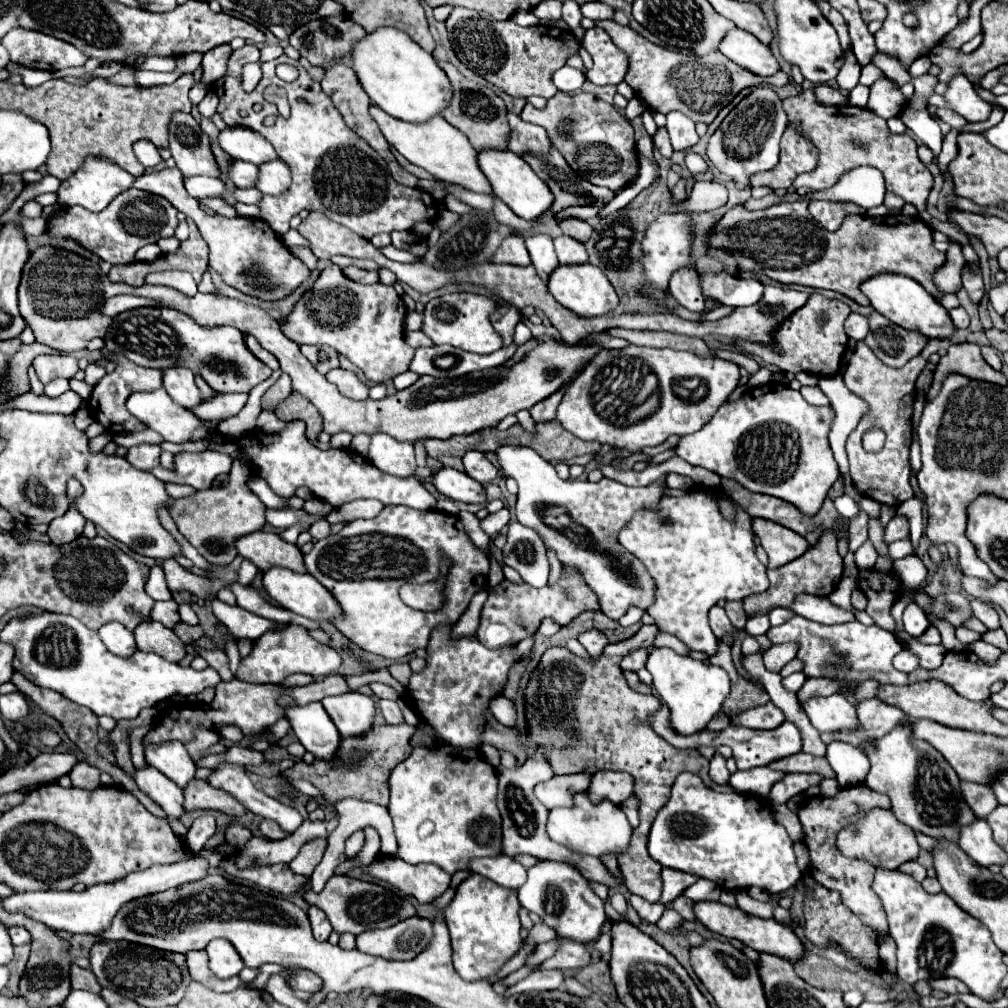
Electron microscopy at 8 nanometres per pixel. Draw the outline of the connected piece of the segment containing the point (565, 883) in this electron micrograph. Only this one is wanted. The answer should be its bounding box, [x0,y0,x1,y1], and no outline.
[518,860,606,942]

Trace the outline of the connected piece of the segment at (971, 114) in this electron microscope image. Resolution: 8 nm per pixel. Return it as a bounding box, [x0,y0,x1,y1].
[944,74,992,122]

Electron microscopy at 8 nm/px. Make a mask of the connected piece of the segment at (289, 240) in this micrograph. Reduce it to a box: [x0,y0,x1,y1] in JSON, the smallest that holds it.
[282,230,310,248]

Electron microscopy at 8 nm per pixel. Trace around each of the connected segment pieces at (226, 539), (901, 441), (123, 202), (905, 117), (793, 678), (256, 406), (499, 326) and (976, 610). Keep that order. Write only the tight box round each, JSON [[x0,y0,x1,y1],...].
[[170,459,266,564],[844,342,926,506],[48,188,176,264],[900,106,942,163],[782,672,806,692],[218,369,281,438],[490,304,520,346],[970,600,1000,628]]

